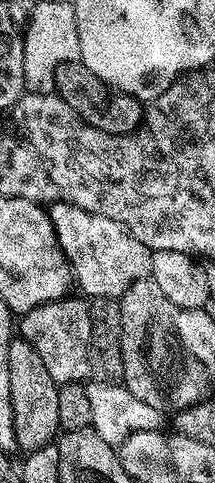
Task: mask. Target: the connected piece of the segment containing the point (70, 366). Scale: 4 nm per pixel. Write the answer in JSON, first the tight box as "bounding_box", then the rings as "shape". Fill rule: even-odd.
{"bounding_box":[20,295,92,385],"shape":[[[67,295],[61,301],[49,301],[37,305],[32,311],[21,314],[20,337],[40,355],[41,362],[52,375],[55,385],[85,382],[90,372],[90,340],[92,319],[89,304],[81,296]]]}

